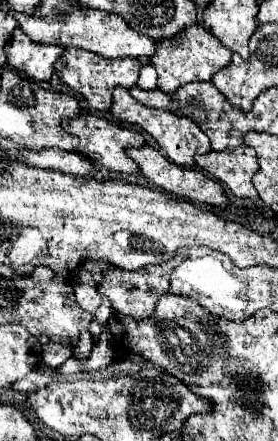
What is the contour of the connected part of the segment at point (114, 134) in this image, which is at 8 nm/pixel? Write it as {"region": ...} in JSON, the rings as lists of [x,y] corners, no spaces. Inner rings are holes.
{"region":[[[88,114],[86,118],[66,120],[66,122],[64,122],[64,130],[80,138],[78,152],[80,152],[84,158],[88,158],[88,160],[92,160],[92,162],[96,162],[96,164],[108,168],[110,172],[118,172],[118,174],[126,174],[126,176],[140,176],[140,168],[126,156],[126,148],[128,148],[128,144],[130,144],[130,136],[132,136],[132,140],[136,142],[136,140],[140,138],[138,134],[134,134],[134,132],[130,134],[130,130],[120,128],[120,126],[116,126],[114,122],[108,122],[108,120],[98,118],[98,116],[94,116],[94,114]]]}

